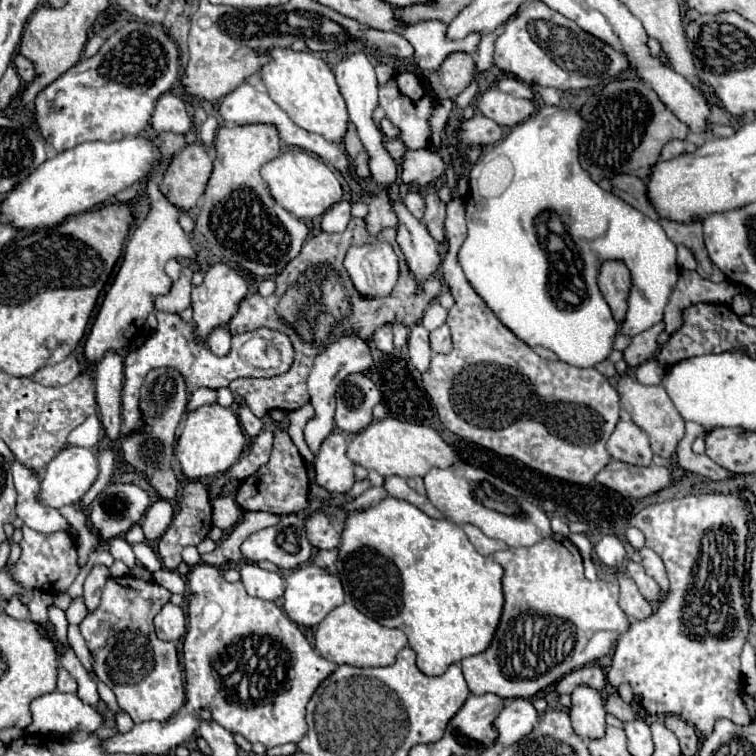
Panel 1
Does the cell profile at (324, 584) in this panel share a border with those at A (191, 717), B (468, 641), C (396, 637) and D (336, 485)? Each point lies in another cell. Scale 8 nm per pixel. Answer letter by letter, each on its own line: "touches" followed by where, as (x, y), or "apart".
A: touches (293, 621)
B: touches (342, 585)
C: touches (331, 611)
D: apart

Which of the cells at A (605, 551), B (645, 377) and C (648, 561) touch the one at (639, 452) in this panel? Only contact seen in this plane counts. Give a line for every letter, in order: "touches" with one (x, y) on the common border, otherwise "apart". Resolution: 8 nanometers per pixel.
A: apart
B: apart
C: apart

